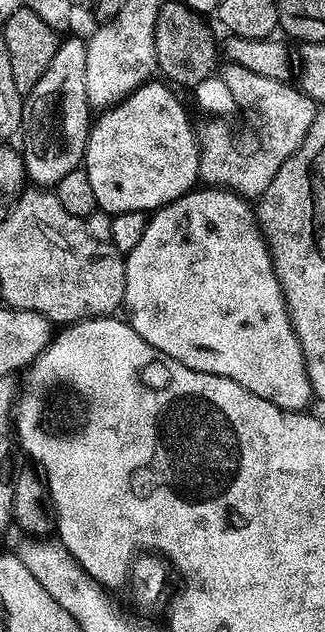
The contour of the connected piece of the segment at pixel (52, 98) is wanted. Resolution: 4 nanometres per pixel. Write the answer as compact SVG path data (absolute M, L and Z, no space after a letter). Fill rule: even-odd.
M63 37L56 48L56 56L48 63L48 72L36 80L36 88L24 102L24 135L26 147L20 153L26 161L27 179L35 187L53 188L68 176L68 172L79 169L86 157L86 141L90 139L92 107L87 99L84 84L86 67L86 43L83 38Z

